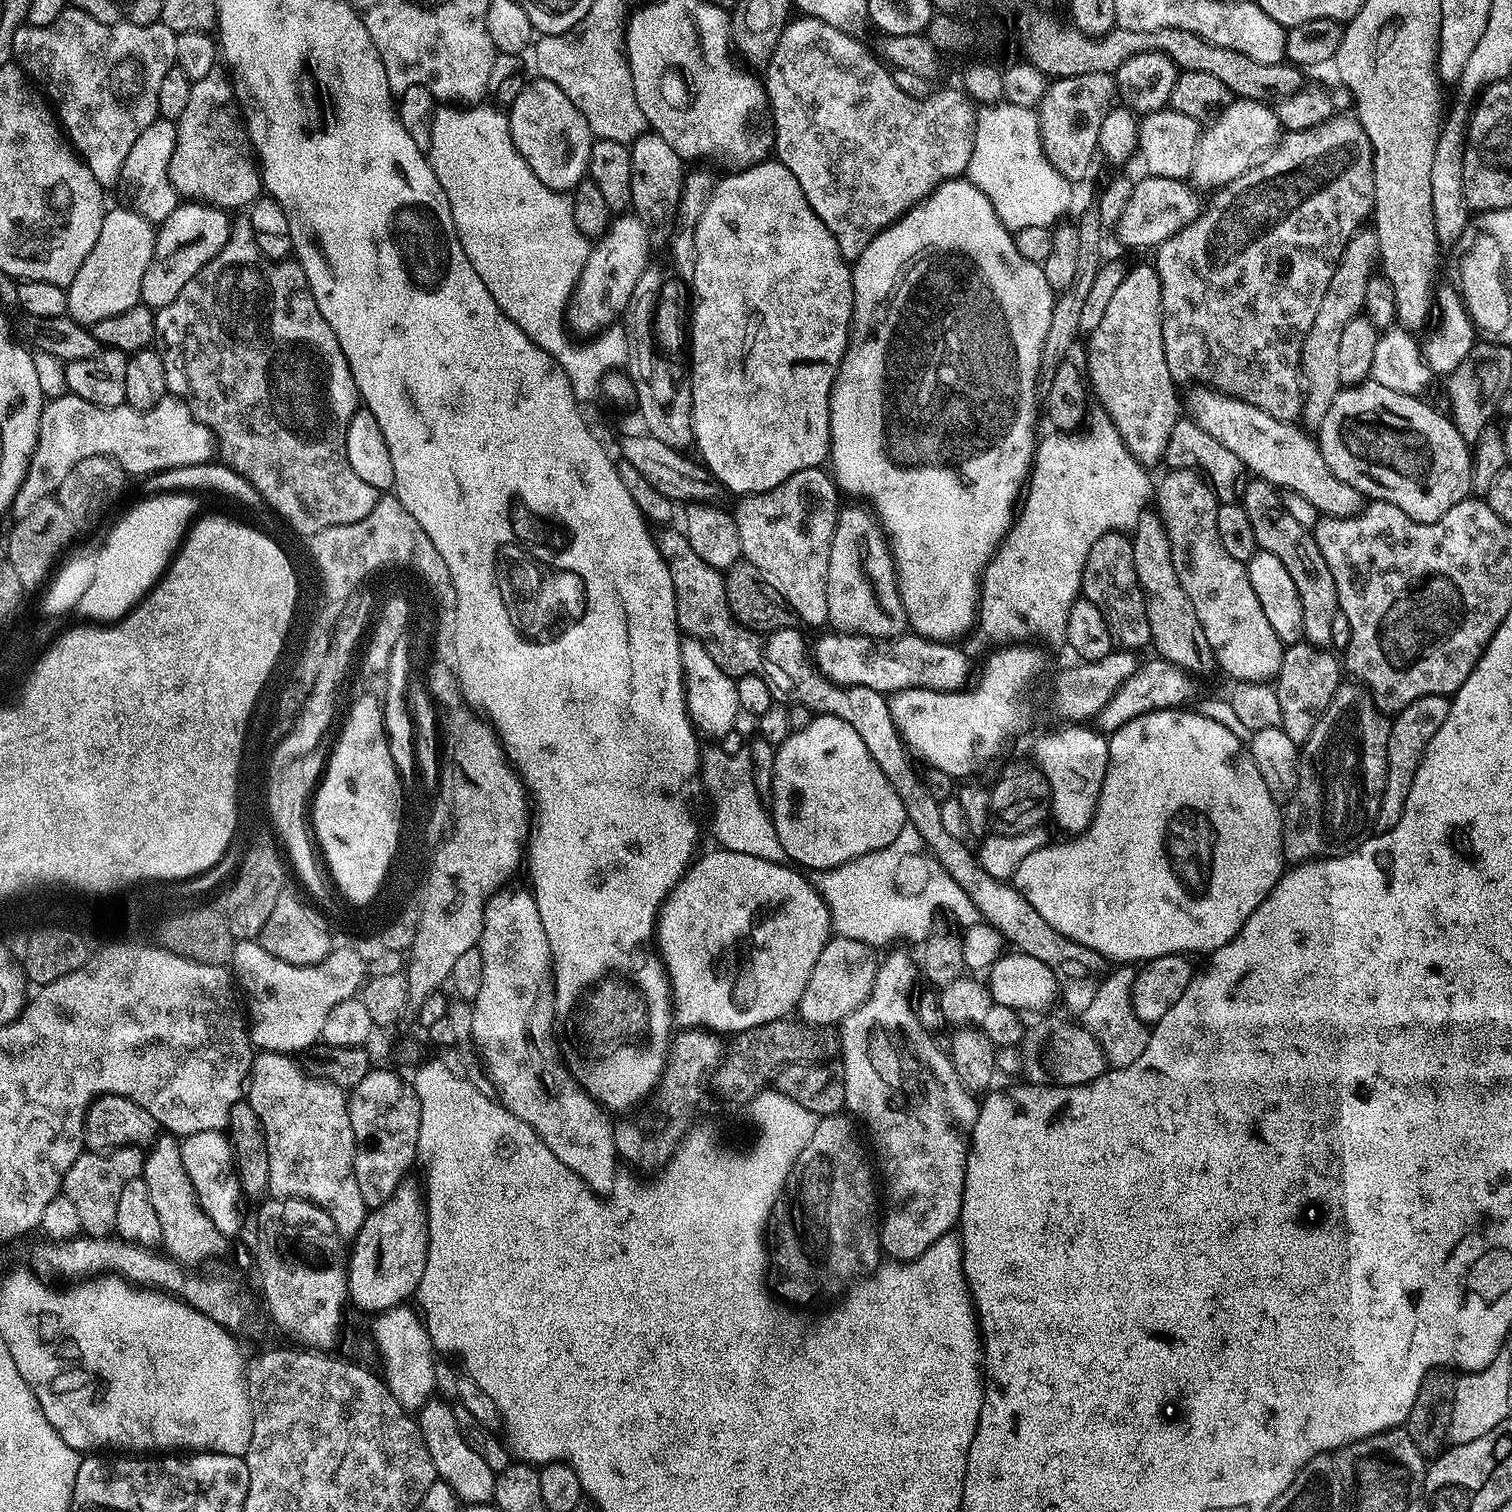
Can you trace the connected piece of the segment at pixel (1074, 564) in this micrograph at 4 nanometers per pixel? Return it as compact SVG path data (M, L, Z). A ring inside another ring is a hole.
M1097 410L1096 413L1089 415L1086 420L1086 424L1089 428L1082 432L1083 430L1056 430L1053 431L1051 434L1053 436L1048 436L1039 441L1036 446L1036 450L1034 453L1034 459L1032 461L1032 470L1031 473L1026 481L1026 495L1023 497L1022 503L1019 505L1018 508L1018 515L1013 519L1012 527L1008 529L1008 534L1005 536L1004 541L1000 544L1000 547L997 548L996 553L992 555L991 560L988 561L988 565L984 568L984 574L980 577L980 595L978 597L978 628L980 624L980 628L982 631L985 632L986 635L989 636L992 640L1000 640L996 642L1022 642L1025 641L1027 638L1032 638L1028 636L1046 636L1048 639L1053 640L1056 644L1063 645L1065 643L1067 634L1068 634L1068 611L1070 610L1070 606L1074 606L1074 602L1078 599L1081 595L1080 591L1080 579L1082 578L1082 570L1086 566L1086 554L1090 554L1090 546L1094 546L1094 542L1098 542L1098 538L1102 538L1102 534L1106 534L1107 532L1128 532L1129 530L1135 528L1136 523L1138 522L1138 518L1140 515L1143 514L1144 511L1149 507L1150 501L1153 499L1154 496L1154 480L1151 480L1148 477L1149 469L1145 467L1143 464L1139 464L1137 460L1132 457L1130 454L1130 450L1126 445L1124 445L1124 439L1120 437L1118 434L1118 430L1113 426L1111 418L1108 416L1107 412L1103 410Z

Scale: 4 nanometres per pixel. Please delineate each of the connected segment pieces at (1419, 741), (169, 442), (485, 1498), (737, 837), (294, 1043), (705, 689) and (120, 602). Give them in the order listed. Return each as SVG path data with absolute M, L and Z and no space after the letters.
M1427 696L1410 702L1410 706L1395 713L1386 746L1386 786L1384 793L1378 797L1380 809L1374 825L1377 833L1390 830L1398 822L1398 818L1402 818L1410 786L1414 786L1414 774L1418 774L1418 766L1426 754L1426 746L1430 746L1430 738L1434 738L1442 722L1446 722L1449 703L1447 696Z
M71 394L56 396L47 401L40 415L36 449L28 463L22 486L12 500L10 509L13 517L25 516L42 498L52 496L62 486L66 474L78 466L84 458L106 456L116 461L125 473L144 478L149 473L162 471L164 468L184 467L191 464L206 463L214 456L214 433L208 425L196 419L196 415L188 408L183 400L169 394L154 408L140 412L137 408L121 406L119 408L99 408L82 398Z
M437 1398L425 1401L424 1407L419 1409L420 1433L426 1442L426 1450L430 1450L430 1462L434 1462L437 1477L445 1480L457 1499L465 1505L492 1504L497 1472L490 1470L490 1466L486 1466L486 1461L475 1450L470 1450L470 1442L466 1442L462 1430L458 1430L452 1410L451 1403Z
M719 746L703 753L700 761L700 771L704 781L704 792L712 795L712 808L716 813L712 816L712 828L716 831L716 844L726 848L730 852L742 854L754 854L754 858L774 860L777 862L785 859L782 846L778 842L778 834L772 825L772 817L766 809L765 801L758 798L758 790L754 790L754 778L752 777L752 758L747 751L738 754L726 754Z
M250 939L236 940L236 949L232 952L230 961L230 971L239 991L246 997L246 1012L250 1017L250 1035L253 1045L260 1052L304 1054L323 1037L330 1012L340 1002L353 999L363 989L370 968L366 962L364 965L363 958L354 949L340 948L340 946L333 947L322 962L310 966L294 966L290 962L282 962L282 958L274 958L274 954L267 952L255 939Z
M683 637L680 642L682 650L682 668L684 672L684 689L687 694L688 716L693 727L704 737L719 740L735 729L741 710L738 702L738 690L733 677L725 674L714 663L702 642L692 637Z
M178 491L178 492L165 492L165 493L157 493L152 494L146 497L143 497L144 500L136 503L110 530L107 534L102 546L101 544L97 547L96 556L95 556L95 564L94 569L95 573L93 575L92 585L85 591L82 595L80 602L77 606L77 613L82 614L84 617L90 619L87 621L99 622L102 624L113 624L116 623L117 620L120 620L122 617L128 615L136 606L139 604L148 593L154 588L159 581L160 577L167 571L168 565L171 563L171 559L176 554L180 545L183 543L184 537L187 535L188 529L191 527L193 520L197 517L197 510L200 506L201 497L199 495Z

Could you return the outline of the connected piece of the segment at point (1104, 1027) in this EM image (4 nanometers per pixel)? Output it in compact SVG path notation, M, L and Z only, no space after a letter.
M1124 962L1107 973L1098 986L1098 994L1082 1014L1082 1027L1094 1037L1104 1050L1112 1068L1125 1068L1130 1062L1138 1062L1150 1035L1149 1025L1138 1018L1132 1005L1132 991L1136 982L1137 969Z

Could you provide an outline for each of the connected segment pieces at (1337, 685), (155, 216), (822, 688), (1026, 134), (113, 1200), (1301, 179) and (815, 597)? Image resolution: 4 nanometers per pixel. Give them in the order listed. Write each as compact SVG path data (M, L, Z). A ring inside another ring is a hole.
M1307 642L1285 647L1282 666L1276 675L1274 687L1278 694L1278 702L1282 705L1280 727L1296 745L1303 746L1310 738L1314 726L1318 726L1333 696L1342 687L1340 676L1342 677L1342 664L1335 651L1318 648L1315 644Z
M158 118L139 135L124 163L122 184L132 195L131 207L153 222L163 222L178 203L178 193L168 173L176 150L177 125L177 121Z
M783 628L768 635L750 631L748 636L752 636L752 640L756 640L756 648L760 648L760 664L752 668L752 674L763 678L768 683L775 703L785 706L792 704L806 706L815 715L831 715L846 721L848 718L846 687L837 686L818 673L811 664L808 644L806 646L799 632L800 630L796 628ZM800 688L804 688L804 692L800 692ZM816 700L820 700L820 704L816 704Z
M1001 102L996 105L983 105L977 109L974 150L971 151L966 176L990 198L1000 221L1014 234L1029 227L1053 227L1064 218L1062 216L1072 204L1073 183L1057 172L1044 154L1039 113L1028 107Z
M139 1147L114 1148L107 1152L81 1152L79 1158L66 1170L62 1195L74 1202L81 1233L85 1236L111 1237L118 1222L118 1201L122 1190L144 1171L145 1153Z
M1334 114L1326 122L1314 126L1310 130L1288 132L1283 140L1271 149L1259 162L1247 168L1237 180L1231 180L1215 193L1212 205L1205 207L1193 224L1187 224L1181 232L1174 234L1166 242L1155 249L1154 267L1162 286L1162 338L1166 366L1170 366L1172 380L1177 386L1184 384L1205 384L1205 389L1215 390L1225 397L1258 406L1258 410L1266 410L1274 418L1285 422L1296 422L1301 419L1305 410L1306 384L1302 379L1302 348L1310 326L1314 326L1314 317L1318 315L1318 306L1322 302L1322 294L1326 294L1326 286L1330 286L1330 278L1334 278L1334 270L1342 258L1342 250L1346 250L1346 242L1354 233L1360 231L1373 215L1374 202L1374 162L1370 138L1366 138L1366 130L1362 130L1360 121L1355 115L1340 116Z
M823 467L807 468L790 474L774 490L743 497L734 511L743 559L758 566L801 625L828 624L828 567L836 529L836 496L835 479Z

